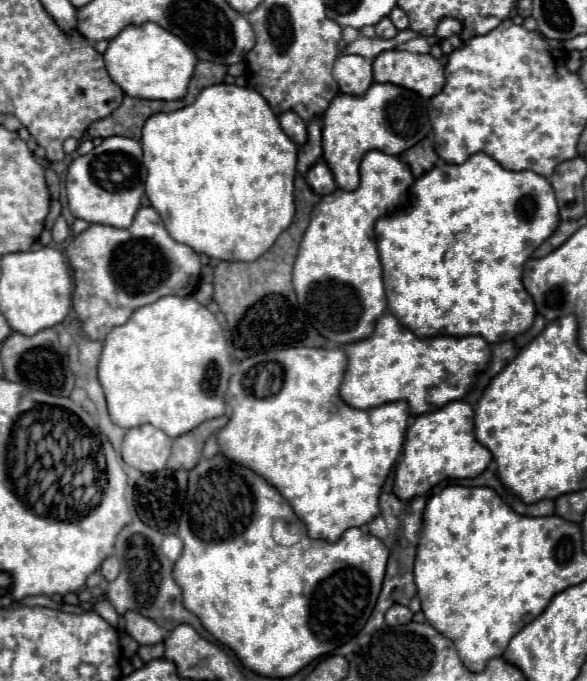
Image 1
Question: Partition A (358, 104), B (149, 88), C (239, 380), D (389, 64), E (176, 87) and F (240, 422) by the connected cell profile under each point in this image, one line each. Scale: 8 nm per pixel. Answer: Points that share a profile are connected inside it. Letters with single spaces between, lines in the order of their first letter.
A
B E
C F
D

